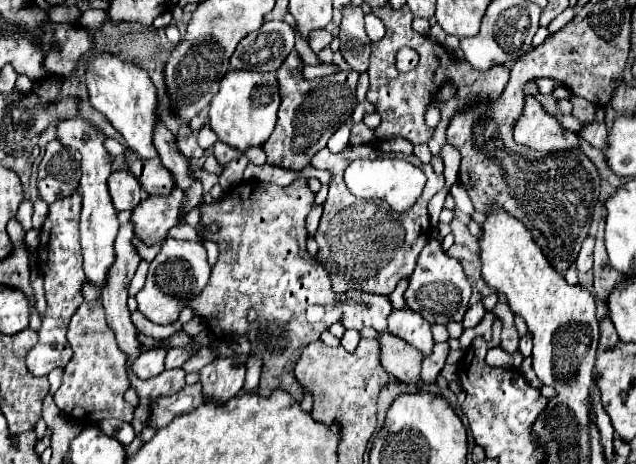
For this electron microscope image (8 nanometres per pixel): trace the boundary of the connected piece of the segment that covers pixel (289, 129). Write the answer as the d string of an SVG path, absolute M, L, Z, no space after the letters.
M293 49L293 53L289 53L289 57L283 61L281 69L275 71L281 93L279 119L263 149L267 153L267 163L285 169L303 169L305 165L309 165L311 157L327 147L329 137L341 127L341 119L343 123L351 121L351 113L357 107L357 71L351 69L331 77L307 81L303 79L303 67L305 63Z

